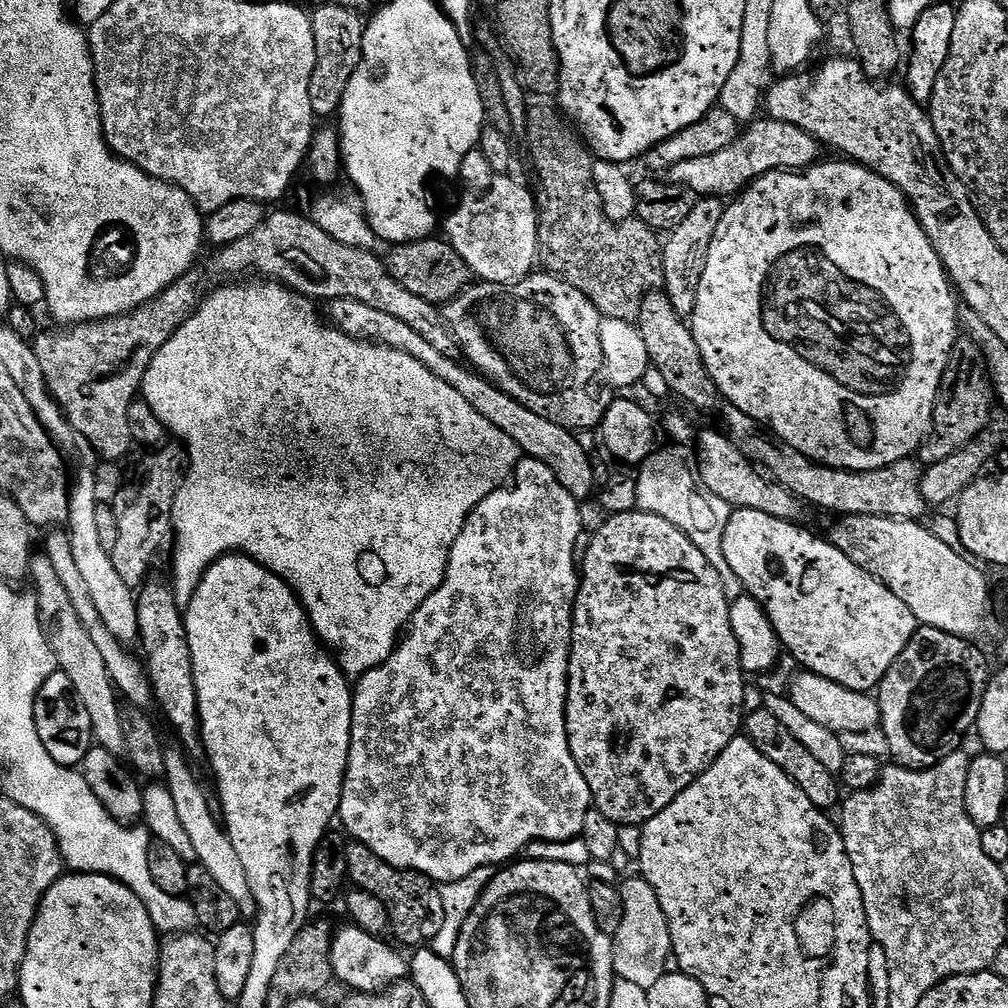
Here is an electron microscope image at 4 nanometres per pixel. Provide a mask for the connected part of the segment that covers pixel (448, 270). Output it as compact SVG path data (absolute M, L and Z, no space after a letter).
M436 239L397 244L389 251L392 253L386 256L386 263L393 278L402 282L402 286L406 286L410 294L418 294L418 298L426 298L426 302L443 306L449 304L458 294L462 294L473 283L474 277L466 262L462 262L458 250L454 250L447 239Z

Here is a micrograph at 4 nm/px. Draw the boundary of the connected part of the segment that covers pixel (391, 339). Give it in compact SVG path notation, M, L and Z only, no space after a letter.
M334 300L327 305L327 308L328 316L332 319L329 321L347 336L353 336L355 340L371 340L378 344L385 344L394 350L402 350L404 354L410 354L410 358L418 358L418 362L422 362L426 370L442 378L442 382L454 386L454 390L458 390L458 394L462 394L462 398L466 398L466 402L470 402L470 406L474 406L474 410L478 410L478 414L482 414L486 422L498 426L498 430L502 430L506 438L513 440L527 459L537 460L550 466L554 478L562 482L564 489L575 500L583 502L593 495L596 473L594 460L588 457L587 450L580 445L580 440L576 437L579 435L573 429L563 428L534 414L534 410L510 398L510 394L503 392L497 384L484 379L479 372L465 366L459 359L456 361L456 358L442 354L442 350L430 346L430 342L426 342L422 334L417 334L410 326L406 326L402 318L382 314L382 310L374 310L374 306L366 306L362 302L353 300Z

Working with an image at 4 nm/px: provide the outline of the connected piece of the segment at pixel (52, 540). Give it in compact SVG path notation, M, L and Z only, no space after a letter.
M52 530L47 533L47 536L48 541L45 542L44 548L42 548L43 555L50 558L54 571L58 573L58 578L62 581L66 594L70 594L70 603L74 605L74 610L78 610L78 618L82 618L82 626L86 626L86 634L90 634L90 638L94 641L94 646L98 646L98 650L102 654L102 662L106 662L106 670L110 674L113 684L116 685L119 695L123 699L125 696L126 699L124 700L129 705L147 709L153 703L153 698L152 688L148 685L148 675L145 667L137 657L136 661L128 653L131 651L121 644L118 638L114 638L114 634L110 634L110 630L102 622L98 609L94 607L94 598L90 598L90 590L87 588L82 574L78 571L78 565L74 563L74 553L70 551L70 538L67 531Z

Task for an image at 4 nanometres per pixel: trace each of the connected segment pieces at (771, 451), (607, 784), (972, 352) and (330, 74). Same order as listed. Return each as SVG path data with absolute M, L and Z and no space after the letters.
M725 403L719 409L723 431L732 445L758 469L771 475L790 494L794 494L805 505L821 508L824 512L837 512L837 517L881 516L891 520L919 521L926 511L920 490L922 468L915 459L899 460L878 470L850 472L846 468L831 468L820 464L806 454L777 442L750 414L742 414L733 404Z
M627 512L617 516L609 515L608 521L594 534L590 542L590 550L586 550L586 562L579 573L580 587L576 590L576 605L572 608L572 649L568 659L568 701L566 702L566 730L570 742L570 754L574 754L574 762L578 762L578 770L582 770L582 778L586 778L586 786L590 786L590 794L595 811L606 814L615 824L627 826L637 824L643 826L652 820L682 790L686 790L695 780L720 757L722 750L730 746L732 739L741 731L746 717L744 708L744 679L746 673L740 661L738 638L734 638L734 630L730 626L730 601L726 598L726 590L722 590L722 578L710 562L706 562L706 554L678 530L666 518L658 518L658 514L649 512Z
M957 339L940 383L940 392L936 395L936 405L930 417L930 431L918 448L919 459L929 465L954 454L959 448L968 447L987 426L992 404L994 408L994 393L988 382L984 355L974 341Z
M325 2L317 12L311 13L314 30L314 74L310 74L310 106L313 117L335 117L342 106L342 98L346 94L346 86L350 86L350 78L354 78L354 70L362 62L362 42L366 20L361 13L350 10L346 6L336 6Z

